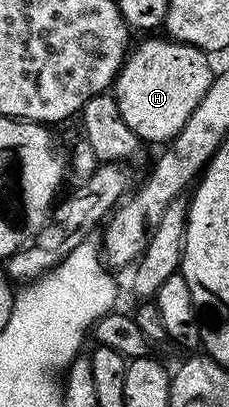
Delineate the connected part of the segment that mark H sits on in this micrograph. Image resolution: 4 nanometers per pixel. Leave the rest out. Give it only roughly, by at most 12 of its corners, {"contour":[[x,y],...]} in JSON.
{"contour":[[145,37],[112,85],[138,140],[168,144],[211,82],[206,52]]}

